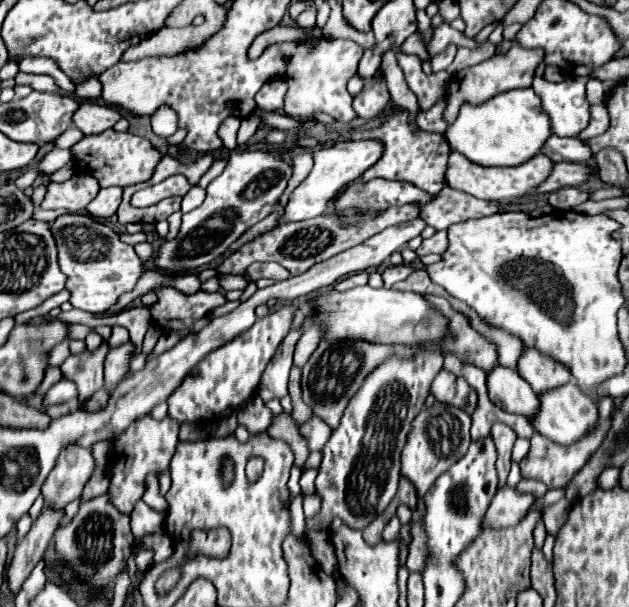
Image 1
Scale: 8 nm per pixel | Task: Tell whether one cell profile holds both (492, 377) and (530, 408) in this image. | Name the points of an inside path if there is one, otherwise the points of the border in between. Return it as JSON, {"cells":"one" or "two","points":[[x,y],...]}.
{"cells":"one","points":[[510,392]]}

